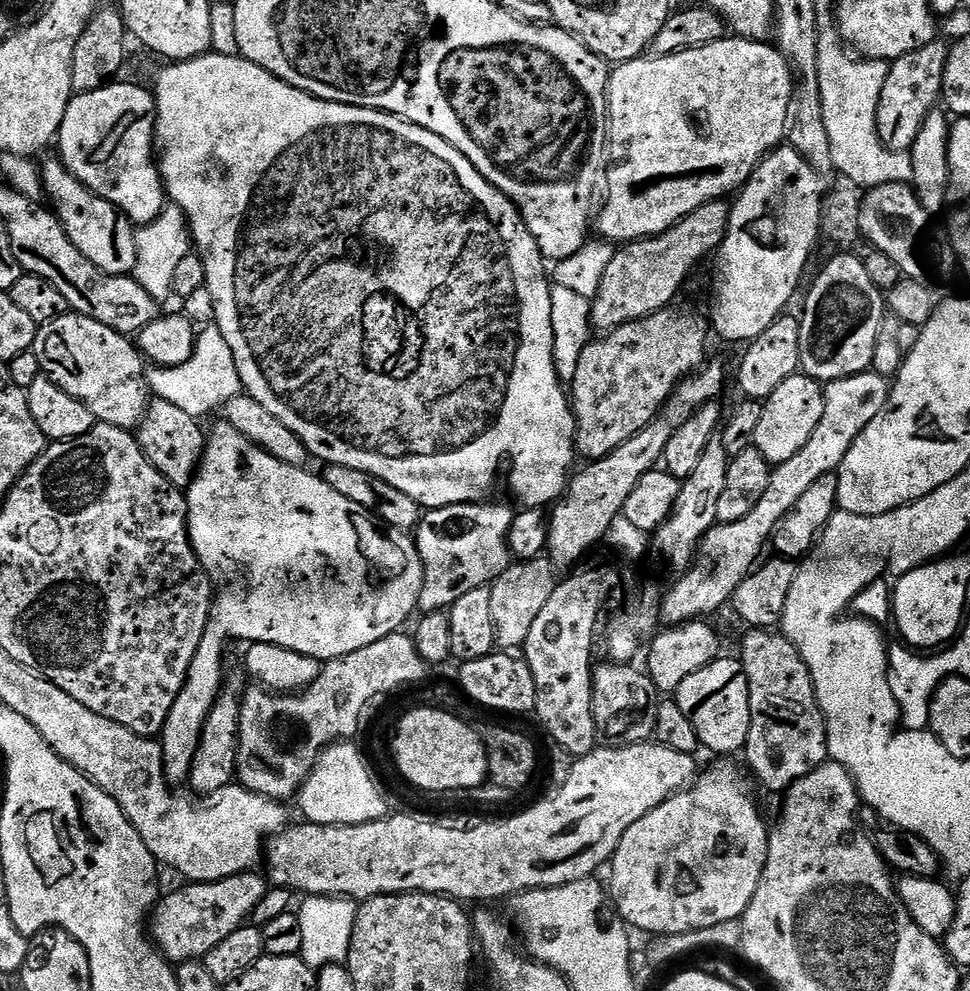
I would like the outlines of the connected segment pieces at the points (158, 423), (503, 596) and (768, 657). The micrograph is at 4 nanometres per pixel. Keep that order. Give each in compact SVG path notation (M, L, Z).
M153 399L148 406L148 413L135 433L140 449L146 458L161 472L177 490L187 489L196 478L199 462L204 454L206 434L201 430L197 417L186 414L181 407L171 402Z
M547 559L516 562L507 568L490 587L490 611L494 618L496 643L504 650L523 649L526 638L530 638L530 629L538 619L542 606L550 599L550 594L556 589L557 579L552 578L554 568Z
M776 630L745 631L740 644L738 659L744 666L750 694L750 734L742 756L748 759L747 767L752 767L751 775L764 788L783 794L800 778L810 774L818 765L829 759L828 731L824 725L824 715L816 701L816 691L810 670L798 654L798 650L788 641L787 636Z

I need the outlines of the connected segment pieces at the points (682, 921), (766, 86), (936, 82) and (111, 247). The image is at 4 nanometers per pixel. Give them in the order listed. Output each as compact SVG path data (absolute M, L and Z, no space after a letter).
M732 762L716 763L720 764L714 765L705 776L703 773L695 781L694 786L676 793L666 802L662 802L662 806L658 806L653 812L646 814L646 818L634 822L634 826L630 826L630 830L626 830L622 842L616 847L616 852L612 855L610 861L610 869L612 868L610 896L614 901L614 908L619 919L623 920L625 925L631 926L633 929L635 929L634 927L641 928L642 931L657 936L680 935L683 932L694 932L700 928L718 926L722 922L740 920L750 906L750 898L754 898L754 890L758 890L758 882L762 878L762 870L766 866L770 828L769 825L764 825L764 820L760 817L760 808L756 805L755 798L751 796L753 781L746 775L745 769L743 767L741 767L742 769L735 768L734 765L728 764Z
M725 38L718 42L710 42L706 46L691 48L685 52L675 52L669 56L652 56L638 60L627 60L624 64L615 65L608 77L608 150L610 167L606 173L608 197L604 200L604 209L599 209L599 234L605 241L616 246L623 246L633 240L645 240L647 236L657 236L670 226L674 226L682 218L686 218L698 206L708 204L712 200L725 199L729 194L743 188L744 183L752 176L752 171L763 162L769 152L781 147L786 140L788 127L788 111L792 101L794 77L792 67L771 43L763 40L741 40Z
M934 39L922 46L922 50L902 54L902 58L888 64L886 86L882 86L882 98L878 100L878 134L889 152L911 153L922 122L926 122L941 99L949 50L949 45L942 40Z
M59 159L43 162L42 175L43 195L52 199L51 207L76 249L109 276L129 275L135 266L136 254L132 221L117 212L110 202L94 194Z

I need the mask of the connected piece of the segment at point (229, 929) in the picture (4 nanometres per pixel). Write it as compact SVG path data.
M250 871L209 884L188 882L183 885L185 888L174 889L165 900L157 899L150 913L150 939L160 955L176 966L200 962L218 942L245 927L258 902L270 891L265 877L256 875Z

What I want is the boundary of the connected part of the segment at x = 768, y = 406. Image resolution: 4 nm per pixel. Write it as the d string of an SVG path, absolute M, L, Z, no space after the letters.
M797 374L786 378L786 382L782 382L782 386L778 386L778 390L774 390L774 394L770 394L770 398L763 401L764 409L762 419L758 421L758 434L754 446L768 459L769 464L775 466L794 458L794 454L798 454L798 450L802 450L802 446L806 446L806 442L810 442L810 434L814 434L818 422L822 422L824 390L825 385L821 381Z

